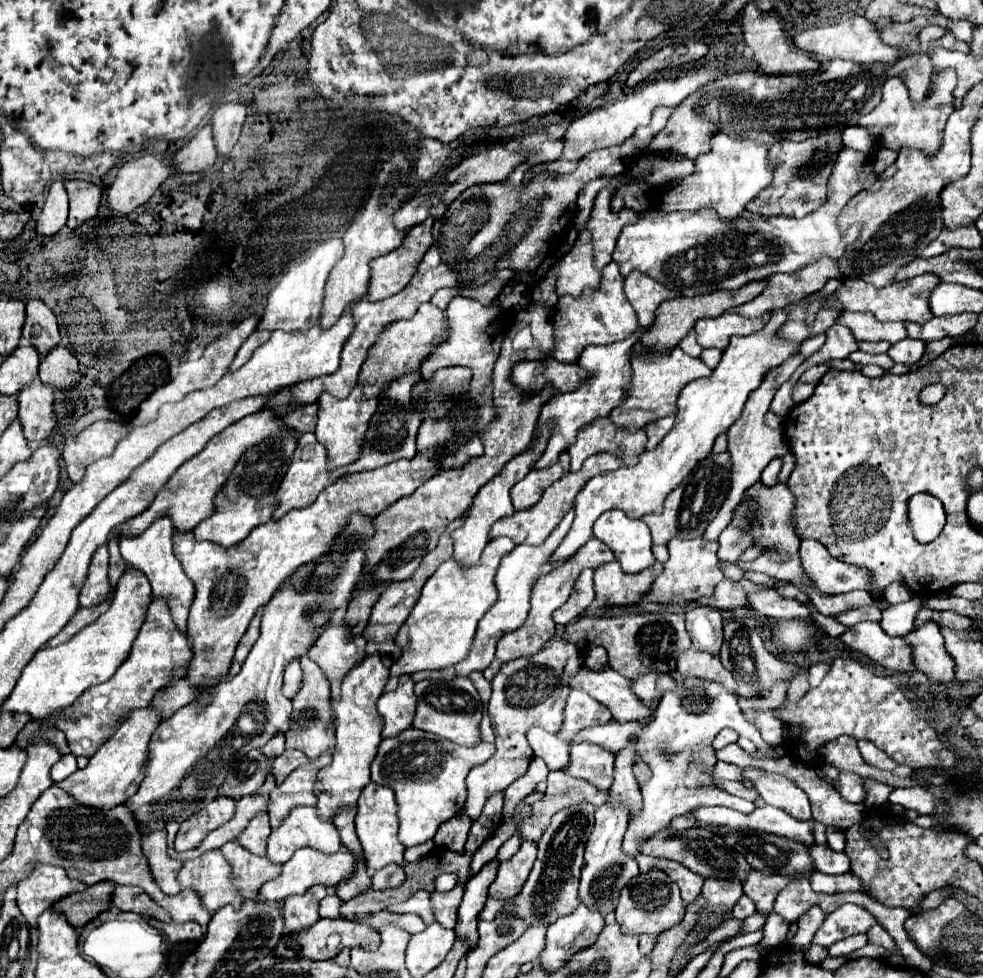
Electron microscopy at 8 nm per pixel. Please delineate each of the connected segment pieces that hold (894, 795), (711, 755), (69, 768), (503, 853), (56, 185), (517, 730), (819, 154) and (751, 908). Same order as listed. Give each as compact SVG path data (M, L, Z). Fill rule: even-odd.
M925 786L895 788L889 794L889 804L899 804L903 808L917 810L919 814L933 814L935 812L935 796Z
M683 676L679 684L675 684L675 690L665 692L665 696L659 702L659 708L655 712L655 720L647 728L639 728L637 722L625 722L619 724L615 720L603 724L603 726L589 726L583 728L573 736L573 744L589 742L597 744L601 748L607 748L609 752L617 752L619 748L627 746L627 740L631 740L631 734L639 736L637 754L643 762L651 768L651 778L641 784L641 796L643 806L637 816L629 820L629 828L625 832L623 840L623 852L631 858L639 854L639 846L647 842L653 834L667 830L671 820L675 816L683 816L695 808L701 806L727 806L733 810L739 810L743 814L753 812L753 802L747 802L743 798L731 796L727 792L717 792L717 788L707 788L707 784L713 784L713 778L709 776L713 770L713 764L717 762L715 750L711 748L711 740L723 730L723 728L735 728L740 737L750 738L758 751L770 757L772 754L769 745L762 739L757 728L743 718L741 708L737 704L737 696L733 696L721 682L711 680L699 680L695 676ZM659 744L667 744L675 752L671 760L667 756L659 756Z
M67 754L51 768L51 780L61 782L61 780L69 778L75 770L77 770L77 758L73 754Z
M515 832L515 838L511 838L511 840L507 840L503 846L501 846L501 850L497 852L497 862L505 862L509 856L513 856L517 850L519 850L519 844L521 844L521 840L519 840L519 832Z
M61 180L53 182L45 200L45 206L37 218L37 232L45 236L57 234L67 222L67 192Z
M557 634L537 654L525 656L525 658L517 658L517 660L511 660L511 662L501 666L497 676L491 680L493 694L491 694L491 700L489 700L489 718L491 718L491 726L493 726L493 732L495 732L495 748L497 750L487 762L483 762L481 766L475 766L467 776L469 796L467 796L465 802L464 813L471 820L479 818L479 814L483 810L483 804L485 804L487 796L491 796L491 792L505 790L511 782L515 782L517 778L521 778L527 772L527 768L529 768L533 759L533 751L529 748L527 740L525 740L527 730L531 726L543 726L549 732L557 732L561 728L563 704L565 704L567 694L569 694L569 684L567 684L567 678L565 678L563 670L565 668L580 668L583 664L584 657L580 650L574 644L567 642L561 634Z
M829 132L817 138L807 138L803 142L783 140L779 142L781 152L775 166L773 182L759 192L751 204L747 204L749 212L761 214L761 216L789 216L789 218L803 218L805 214L813 212L821 204L827 202L827 186L829 176L833 172L833 164L843 148L841 132Z
M745 894L739 898L739 904L735 904L733 908L733 918L737 920L745 920L747 916L751 916L755 912L755 904L751 898L747 898Z

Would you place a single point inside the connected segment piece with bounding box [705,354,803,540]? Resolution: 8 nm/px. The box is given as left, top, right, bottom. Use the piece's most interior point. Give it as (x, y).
(752, 444)

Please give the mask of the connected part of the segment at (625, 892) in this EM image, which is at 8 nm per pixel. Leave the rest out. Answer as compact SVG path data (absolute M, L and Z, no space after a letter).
M649 870L639 874L629 886L621 890L619 904L615 908L615 918L625 934L651 934L657 936L683 920L685 906L679 896L679 888L675 882L667 878L661 870Z

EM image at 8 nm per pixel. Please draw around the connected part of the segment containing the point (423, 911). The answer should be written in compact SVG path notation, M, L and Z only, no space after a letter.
M417 890L409 900L401 902L401 904L395 904L395 906L389 906L387 908L389 912L395 912L395 914L417 914L423 918L423 922L429 926L435 922L435 918L431 916L431 902L429 902L429 894L425 894L425 890Z

